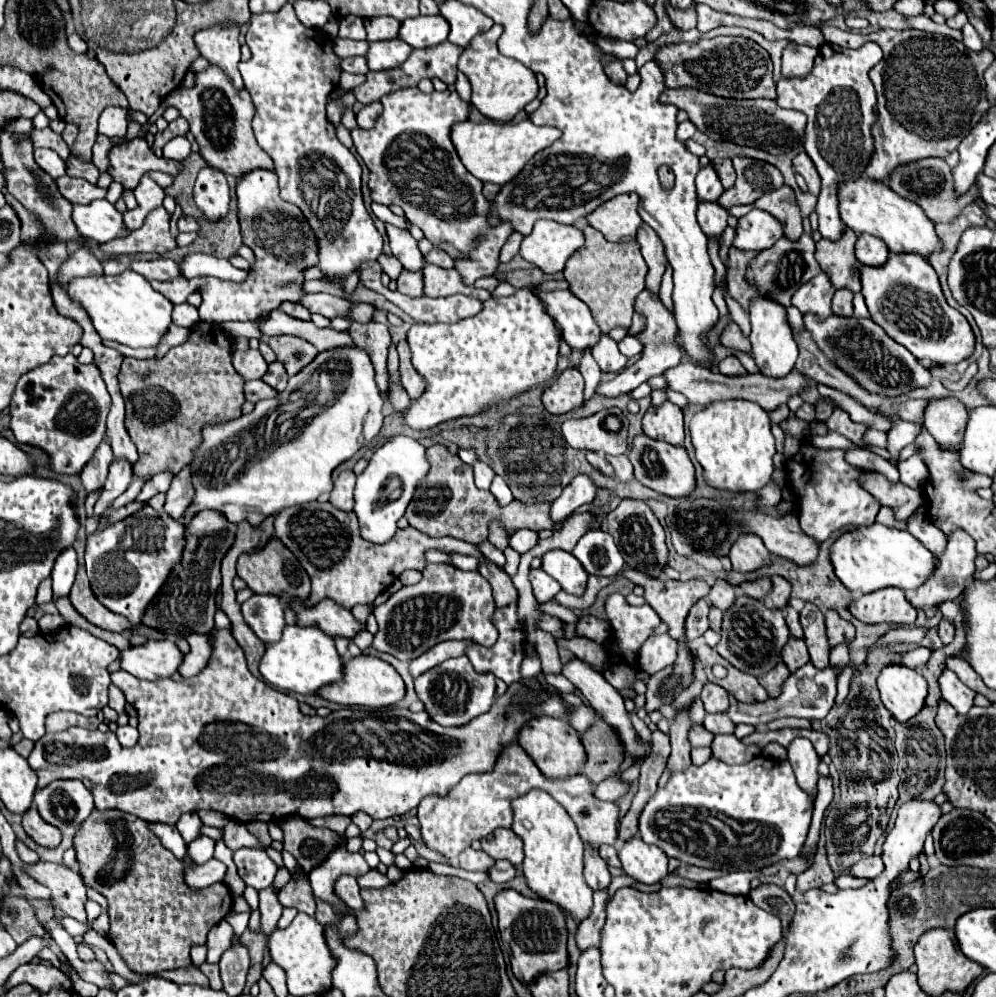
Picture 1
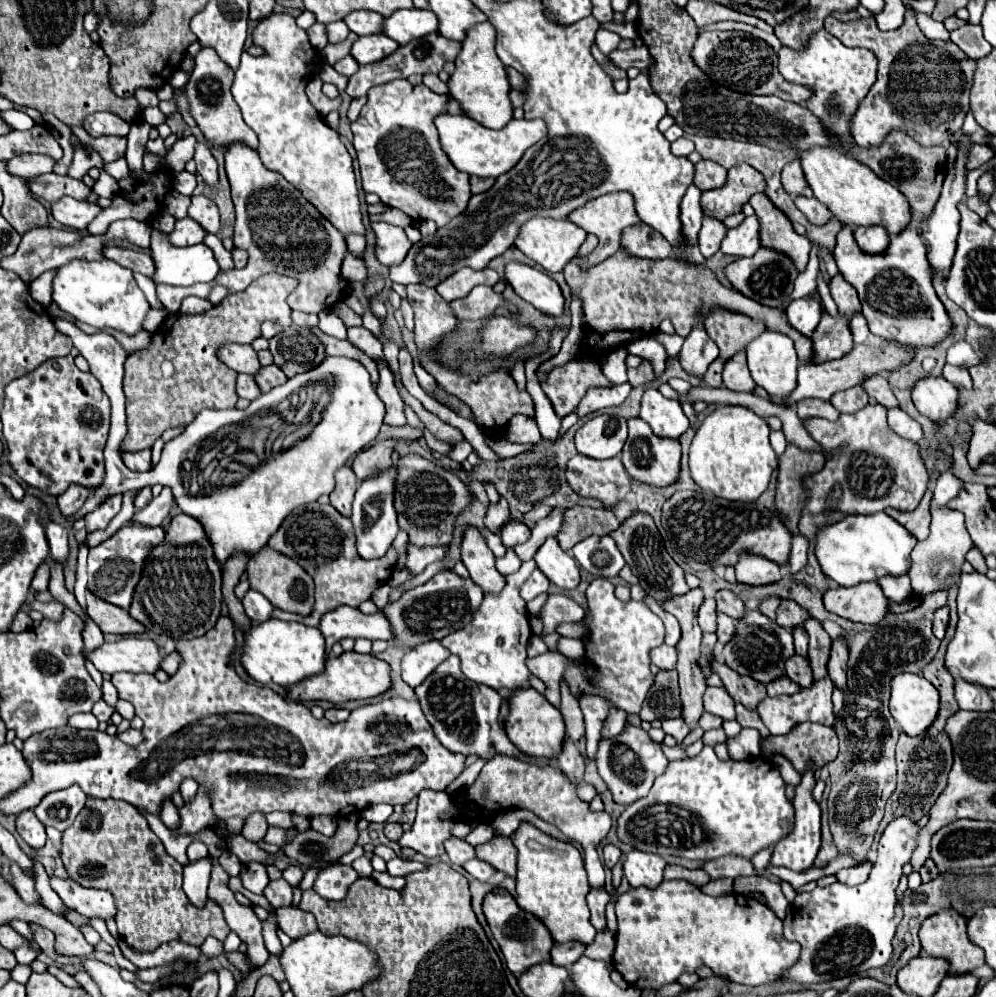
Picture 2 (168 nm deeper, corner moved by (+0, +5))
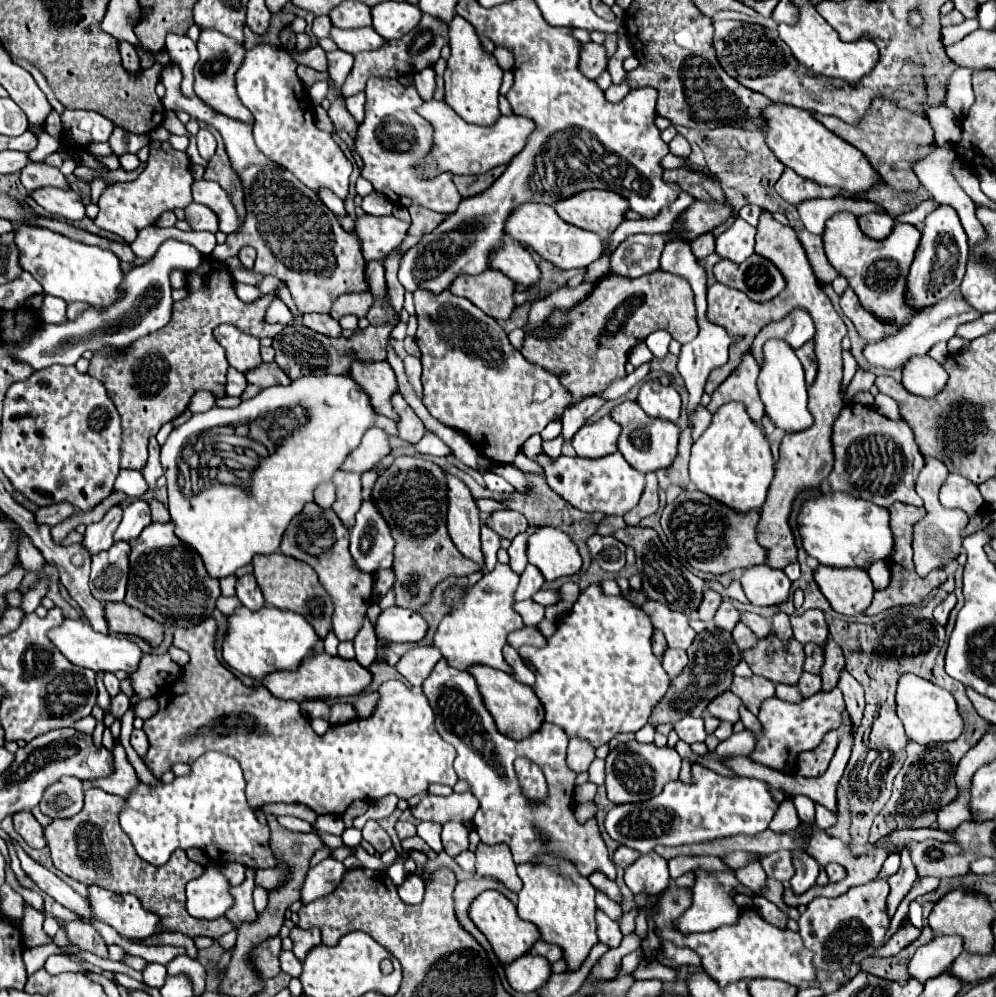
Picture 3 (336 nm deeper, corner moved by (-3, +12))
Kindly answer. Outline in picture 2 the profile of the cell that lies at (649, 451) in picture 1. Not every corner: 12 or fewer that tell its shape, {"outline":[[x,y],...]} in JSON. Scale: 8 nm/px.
{"outline":[[628,420],[626,472],[650,486],[680,474],[680,442]]}

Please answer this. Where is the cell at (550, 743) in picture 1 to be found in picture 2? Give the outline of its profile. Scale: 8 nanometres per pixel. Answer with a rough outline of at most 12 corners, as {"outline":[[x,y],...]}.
{"outline":[[534,688],[506,698],[506,736],[528,756],[556,756],[560,710]]}

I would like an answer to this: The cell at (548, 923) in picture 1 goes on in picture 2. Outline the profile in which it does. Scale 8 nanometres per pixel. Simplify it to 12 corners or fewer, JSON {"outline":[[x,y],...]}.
{"outline":[[506,890],[482,912],[514,976],[550,960],[548,928]]}

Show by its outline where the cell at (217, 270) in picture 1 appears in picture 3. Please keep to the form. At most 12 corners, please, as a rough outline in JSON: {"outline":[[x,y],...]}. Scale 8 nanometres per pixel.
{"outline":[[167,239],[127,273],[127,297],[43,323],[11,349],[35,371],[125,349],[167,325],[171,273],[207,255]]}

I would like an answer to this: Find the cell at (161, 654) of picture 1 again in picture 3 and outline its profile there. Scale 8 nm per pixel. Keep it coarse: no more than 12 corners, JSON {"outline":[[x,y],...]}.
{"outline":[[83,619],[49,633],[79,667],[135,673],[143,651]]}

